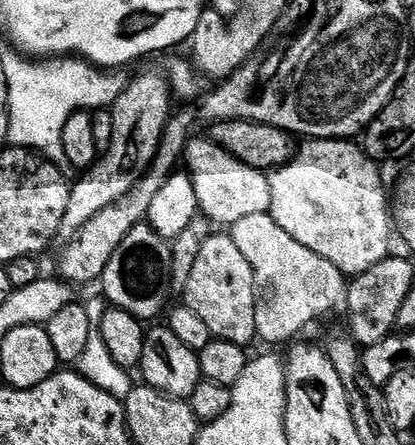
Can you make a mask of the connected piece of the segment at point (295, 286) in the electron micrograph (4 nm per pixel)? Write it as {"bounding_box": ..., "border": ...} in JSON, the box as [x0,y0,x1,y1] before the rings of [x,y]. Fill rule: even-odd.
{"bounding_box":[231,214,347,343],"border":[[[256,214],[250,218],[239,220],[231,228],[231,236],[235,240],[235,248],[247,256],[247,264],[253,269],[253,280],[257,291],[257,303],[255,304],[255,328],[257,338],[265,342],[289,342],[292,343],[296,334],[301,334],[316,318],[324,316],[328,310],[338,309],[339,303],[344,299],[347,289],[347,278],[331,264],[331,260],[323,260],[311,248],[303,248],[295,236],[287,236],[279,224],[267,214]]]}

